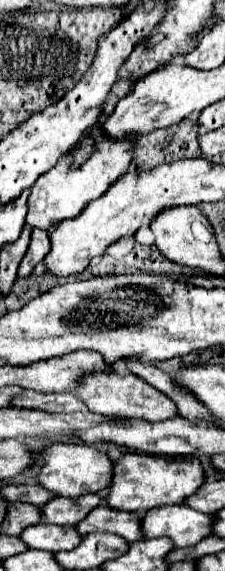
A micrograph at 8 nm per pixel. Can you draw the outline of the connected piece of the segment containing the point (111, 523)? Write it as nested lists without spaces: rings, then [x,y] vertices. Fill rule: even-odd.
[[[100,504],[82,520],[82,524],[76,526],[80,534],[90,534],[90,532],[110,532],[118,534],[128,542],[138,542],[144,538],[142,534],[142,518],[136,512],[126,512],[126,510],[116,510],[110,508],[108,504]]]

